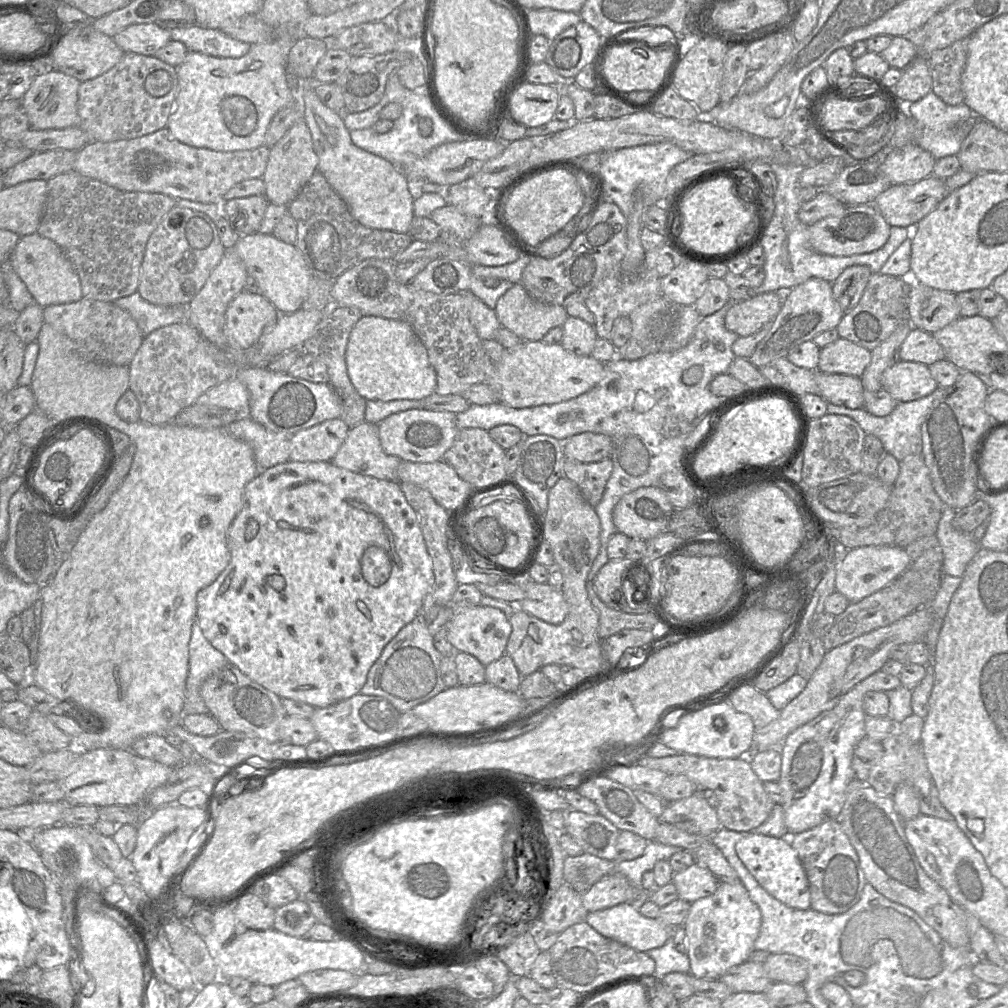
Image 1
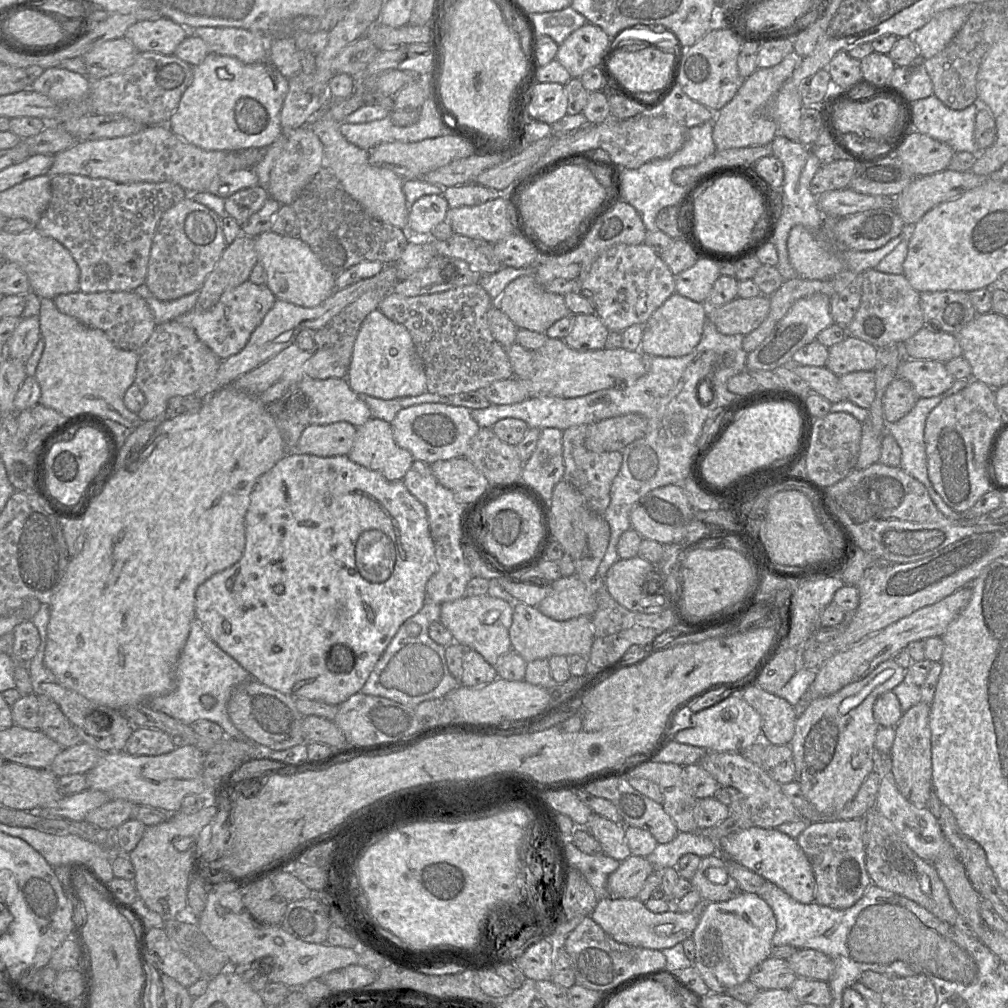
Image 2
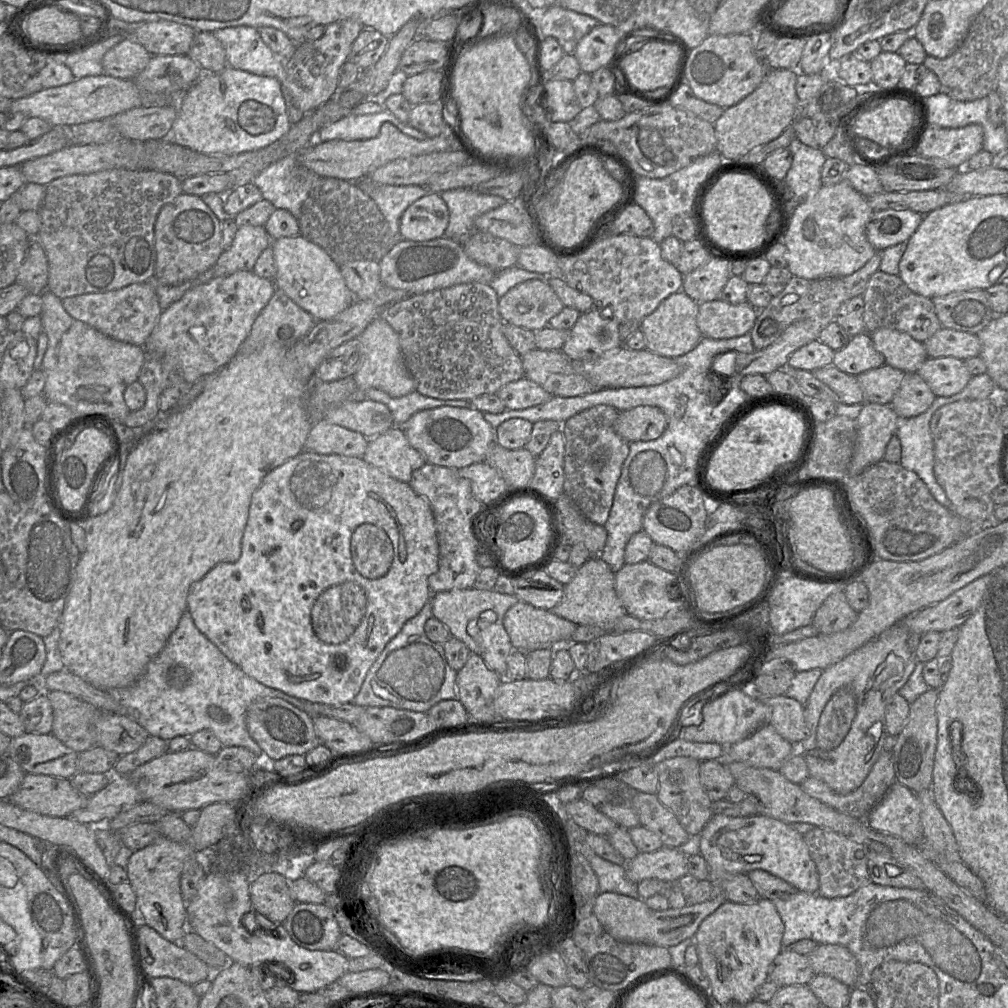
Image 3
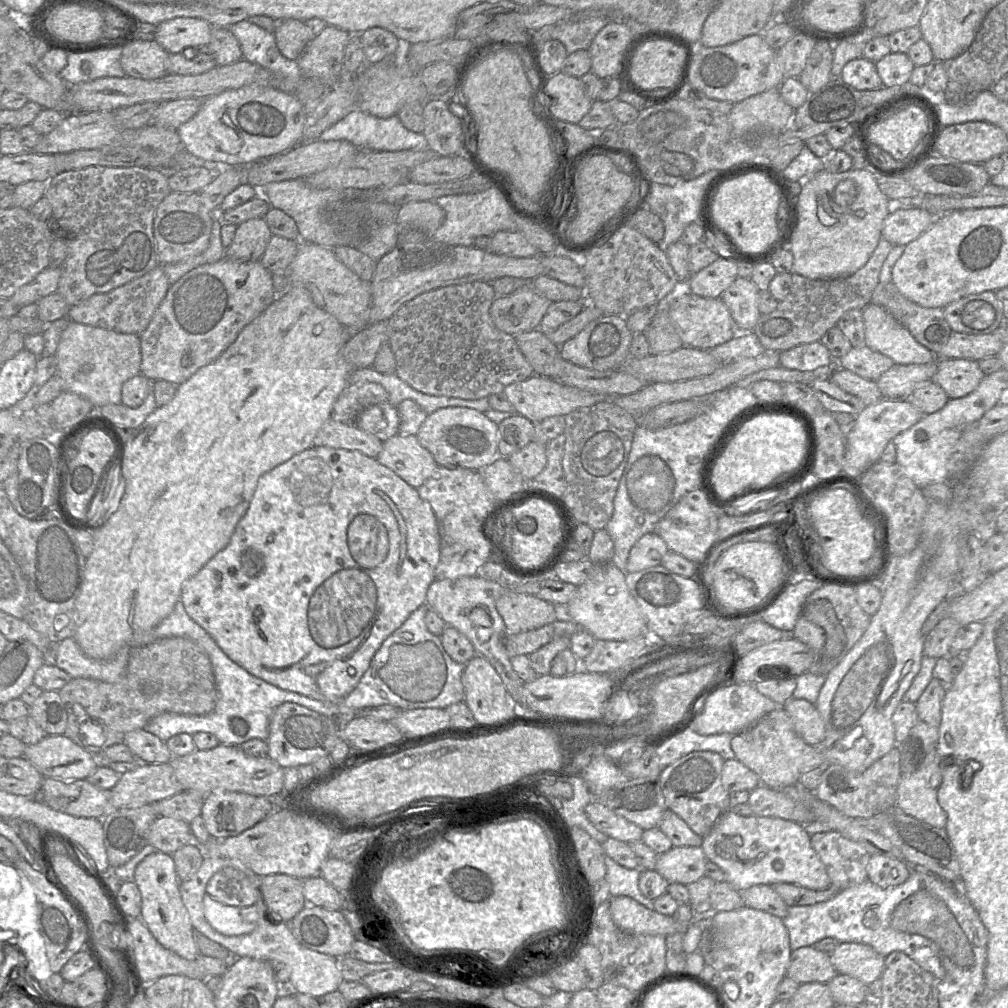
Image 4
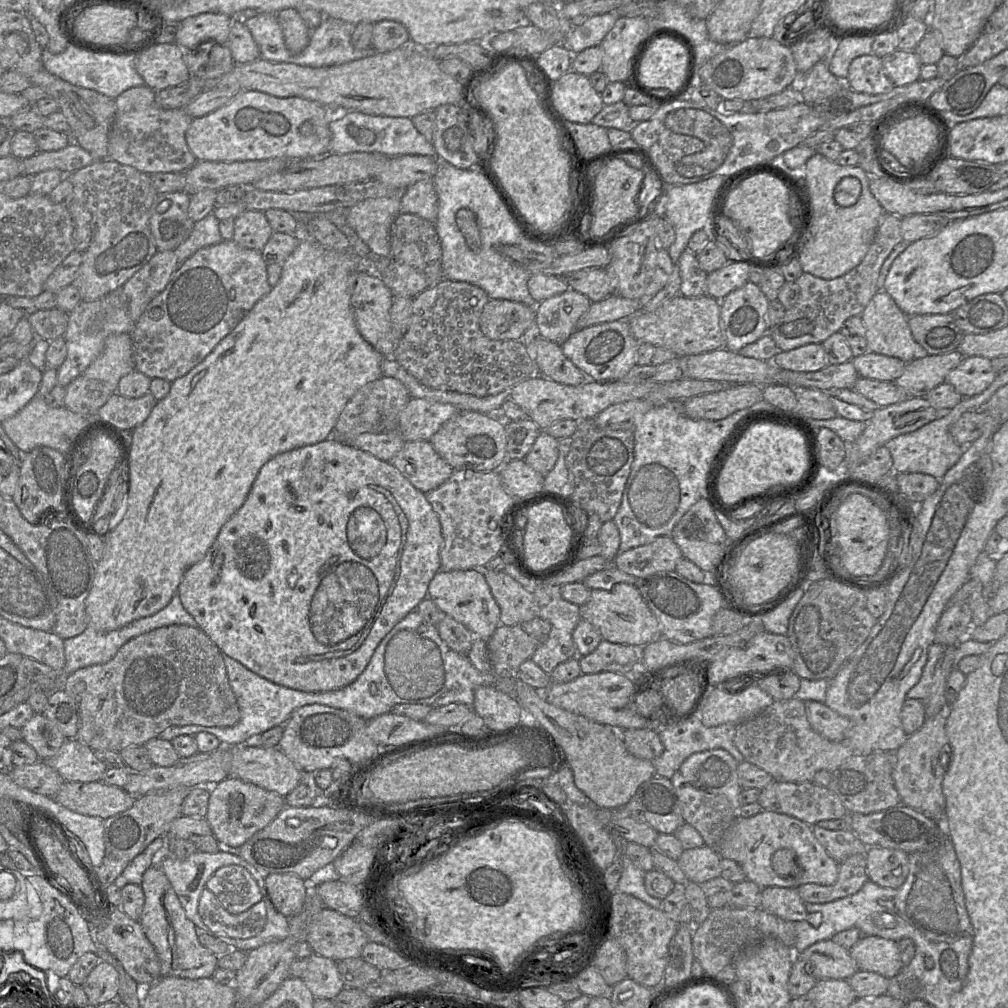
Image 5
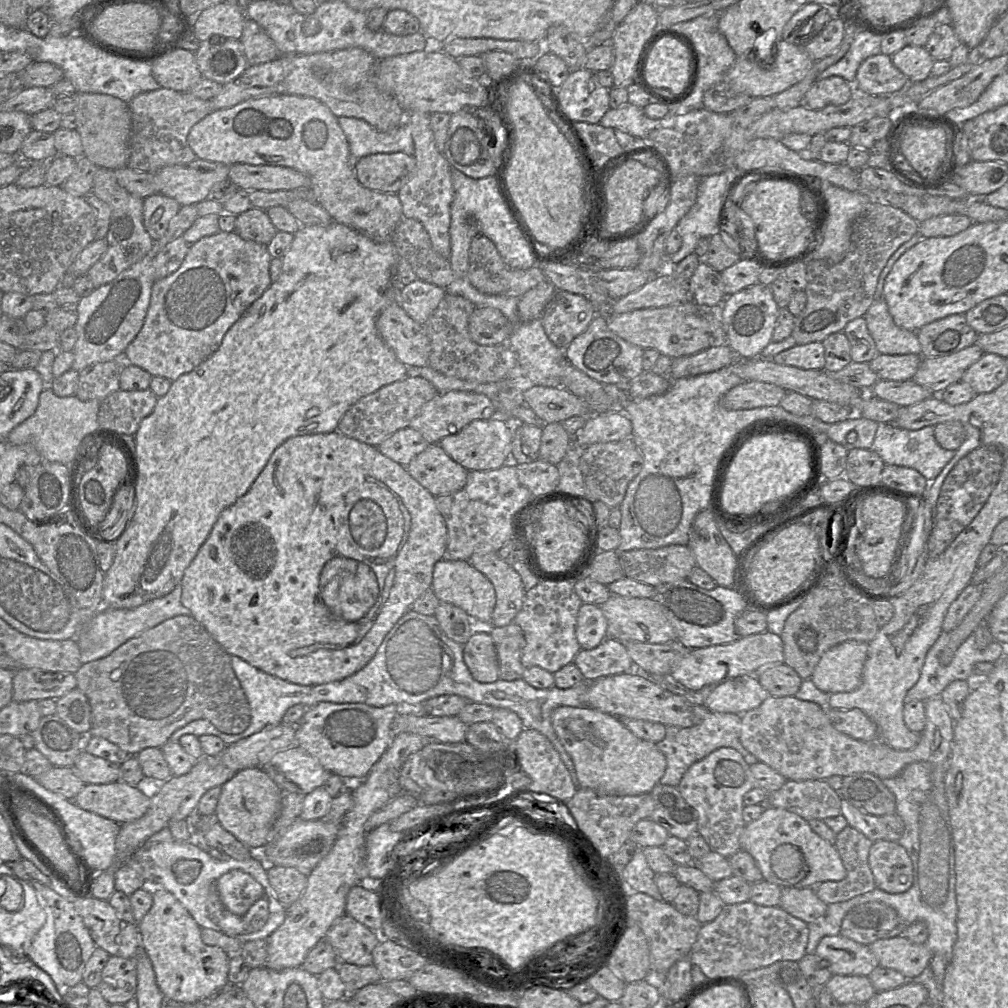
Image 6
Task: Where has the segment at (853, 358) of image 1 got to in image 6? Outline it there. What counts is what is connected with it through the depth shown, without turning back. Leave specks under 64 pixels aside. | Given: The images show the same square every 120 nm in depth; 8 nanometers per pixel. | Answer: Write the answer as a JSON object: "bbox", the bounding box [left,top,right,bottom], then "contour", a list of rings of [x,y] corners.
{"bbox":[868,354,921,381],"contour":[[[877,354],[868,364],[879,380],[905,381],[915,375],[921,354]]]}

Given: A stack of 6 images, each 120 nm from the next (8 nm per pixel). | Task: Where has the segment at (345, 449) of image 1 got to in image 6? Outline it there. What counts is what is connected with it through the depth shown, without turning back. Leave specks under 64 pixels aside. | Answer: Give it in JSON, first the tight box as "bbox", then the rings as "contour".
{"bbox":[405,444,469,497],"contour":[[[429,444],[405,468],[435,497],[461,490],[467,483],[469,472],[454,461],[439,444]]]}

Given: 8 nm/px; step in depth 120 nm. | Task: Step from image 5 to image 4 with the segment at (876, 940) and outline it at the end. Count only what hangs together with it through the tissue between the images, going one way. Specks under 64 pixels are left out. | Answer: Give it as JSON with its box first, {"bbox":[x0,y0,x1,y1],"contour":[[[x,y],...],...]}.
{"bbox":[830,943,884,985],"contour":[[[840,943],[831,953],[830,960],[838,974],[854,977],[870,985],[882,975],[884,956],[862,943]]]}

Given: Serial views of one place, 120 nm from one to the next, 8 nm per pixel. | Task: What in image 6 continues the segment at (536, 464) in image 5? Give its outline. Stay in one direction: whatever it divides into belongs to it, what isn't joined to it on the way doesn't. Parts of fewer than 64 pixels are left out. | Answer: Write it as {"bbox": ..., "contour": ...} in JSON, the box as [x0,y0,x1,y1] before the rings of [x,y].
{"bbox":[539,422,571,465],"contour":[[[560,422],[545,424],[539,449],[539,459],[557,465],[565,456],[571,436]]]}

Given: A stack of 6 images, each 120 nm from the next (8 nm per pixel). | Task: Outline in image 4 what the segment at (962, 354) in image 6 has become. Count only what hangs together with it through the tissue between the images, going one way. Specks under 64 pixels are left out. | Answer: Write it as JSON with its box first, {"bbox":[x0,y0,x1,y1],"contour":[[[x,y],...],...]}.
{"bbox":[876,357,937,399],"contour":[[[937,357],[925,364],[894,364],[876,380],[883,399],[909,399],[919,384],[932,380],[937,365]]]}

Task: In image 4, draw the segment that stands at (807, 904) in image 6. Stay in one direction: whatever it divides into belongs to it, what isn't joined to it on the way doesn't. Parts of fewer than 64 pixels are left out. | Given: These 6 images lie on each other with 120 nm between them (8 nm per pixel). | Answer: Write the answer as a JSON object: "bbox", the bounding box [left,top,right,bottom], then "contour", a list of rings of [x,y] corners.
{"bbox":[739,885,788,916],"contour":[[[754,885],[739,891],[744,905],[777,916],[787,916],[788,906],[771,885]]]}

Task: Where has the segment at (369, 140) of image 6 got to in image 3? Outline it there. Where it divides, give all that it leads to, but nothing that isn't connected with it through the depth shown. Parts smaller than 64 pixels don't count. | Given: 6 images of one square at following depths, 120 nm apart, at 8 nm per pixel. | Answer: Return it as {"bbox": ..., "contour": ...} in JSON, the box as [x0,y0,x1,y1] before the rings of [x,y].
{"bbox":[316,99,427,140],"contour":[[[368,99],[353,108],[352,113],[339,121],[322,127],[316,140],[365,140],[378,136],[383,123],[389,122],[403,134],[417,140],[424,140],[427,135],[409,124],[400,122],[383,103],[376,99]]]}

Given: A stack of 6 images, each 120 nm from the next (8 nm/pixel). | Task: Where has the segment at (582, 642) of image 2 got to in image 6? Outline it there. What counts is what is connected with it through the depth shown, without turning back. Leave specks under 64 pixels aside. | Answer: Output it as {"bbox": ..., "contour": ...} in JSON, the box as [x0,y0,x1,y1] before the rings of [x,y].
{"bbox":[468,552,526,627],"contour":[[[497,552],[474,553],[468,560],[472,566],[483,573],[493,584],[496,592],[496,604],[493,610],[491,625],[502,627],[513,622],[522,608],[526,590],[519,573],[506,560],[500,558]]]}

